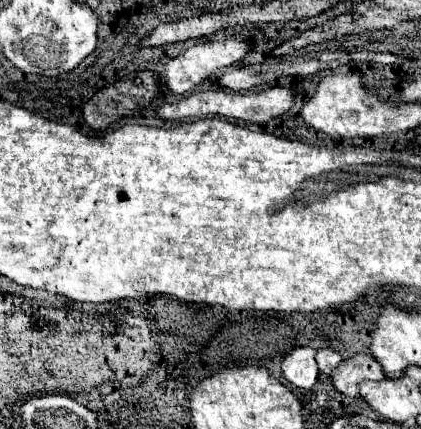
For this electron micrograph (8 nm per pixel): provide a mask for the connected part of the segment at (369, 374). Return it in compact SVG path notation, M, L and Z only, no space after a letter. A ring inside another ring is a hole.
M357 353L349 359L343 359L331 373L333 387L347 397L359 397L357 385L361 379L373 379L373 381L385 379L385 373L383 369L379 369L379 363L365 353Z

